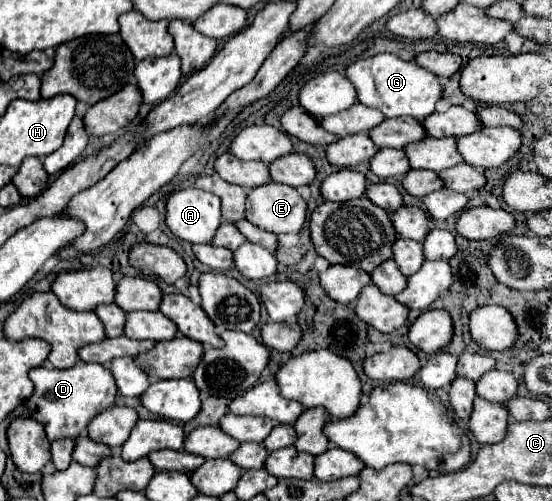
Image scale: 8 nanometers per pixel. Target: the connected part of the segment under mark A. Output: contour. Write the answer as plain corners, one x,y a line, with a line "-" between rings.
196,187
180,189
168,197
166,223
178,239
184,239
188,243
210,243
216,235
216,229
220,227
220,197

